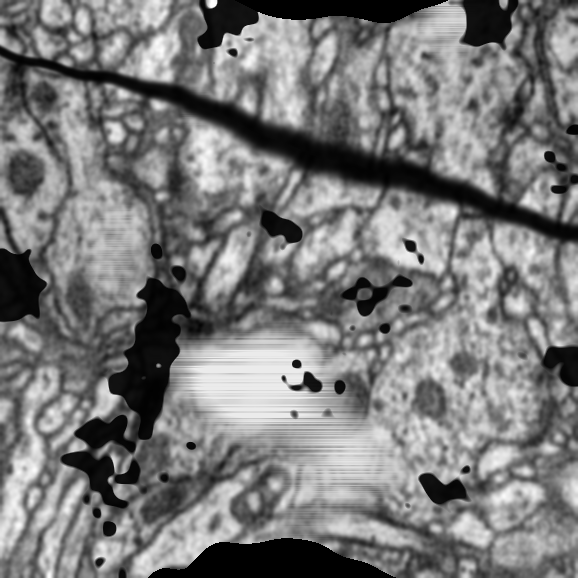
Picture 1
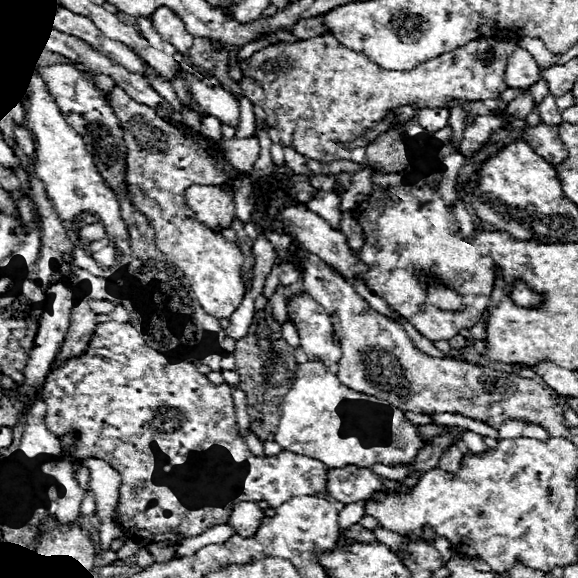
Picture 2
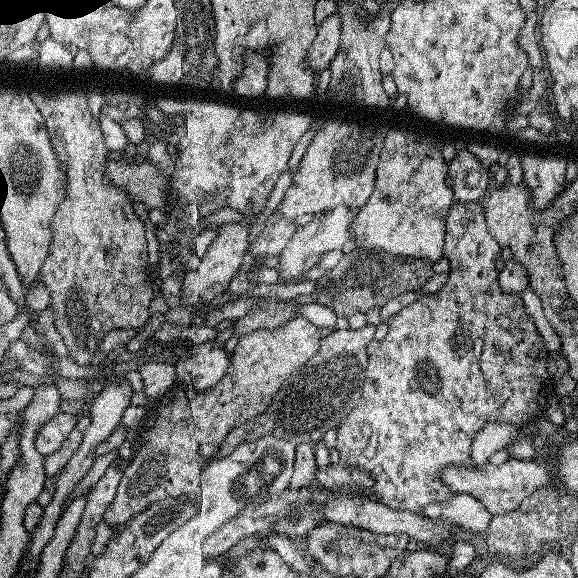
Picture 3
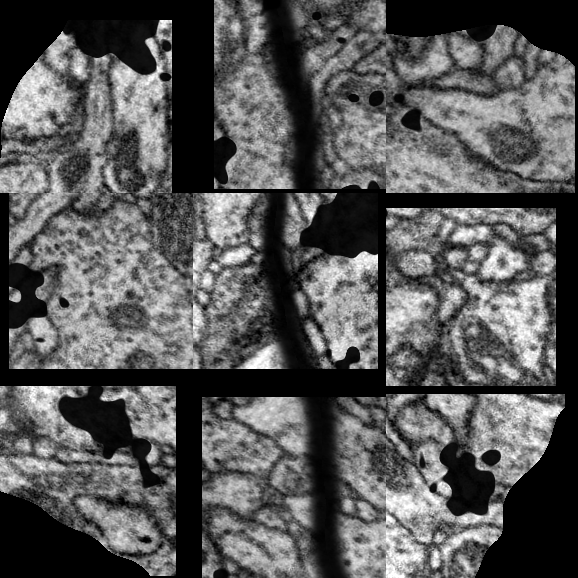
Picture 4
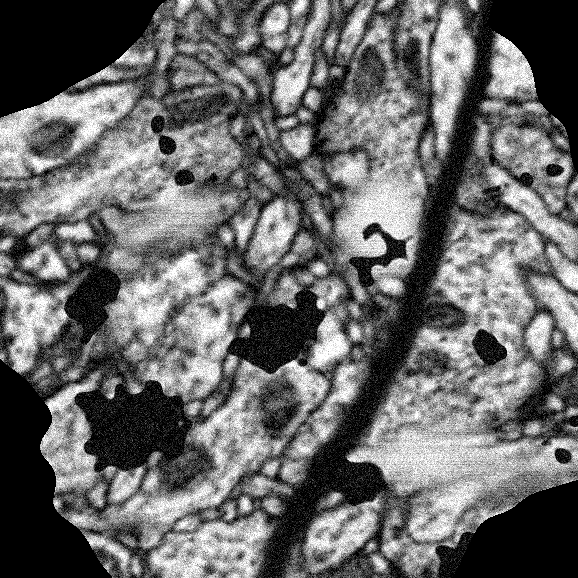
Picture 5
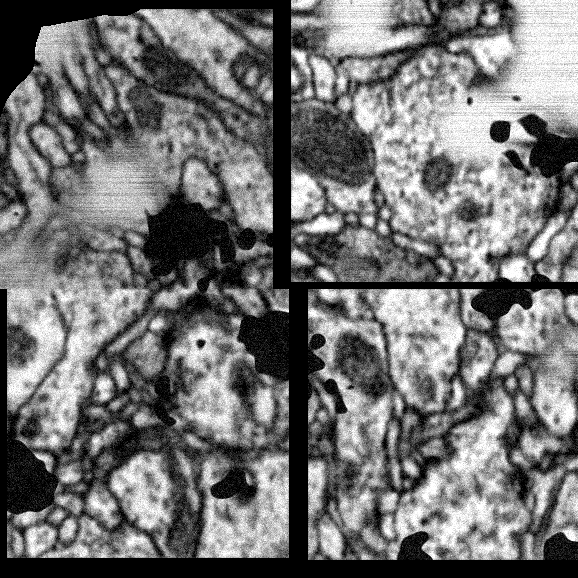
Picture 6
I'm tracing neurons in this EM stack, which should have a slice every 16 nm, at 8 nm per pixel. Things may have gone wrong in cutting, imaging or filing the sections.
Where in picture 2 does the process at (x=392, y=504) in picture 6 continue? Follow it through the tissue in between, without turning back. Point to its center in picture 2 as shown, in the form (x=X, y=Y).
(x=512, y=429)

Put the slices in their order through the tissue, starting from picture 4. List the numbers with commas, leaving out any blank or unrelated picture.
4, 5, 3, 1, 2, 6

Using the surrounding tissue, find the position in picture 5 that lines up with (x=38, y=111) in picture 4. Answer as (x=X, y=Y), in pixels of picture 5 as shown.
(x=501, y=73)

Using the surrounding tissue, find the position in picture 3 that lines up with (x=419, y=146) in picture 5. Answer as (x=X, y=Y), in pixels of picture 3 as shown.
(x=228, y=434)

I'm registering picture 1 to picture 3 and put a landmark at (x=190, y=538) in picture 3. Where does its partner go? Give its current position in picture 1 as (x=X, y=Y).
(x=190, y=524)

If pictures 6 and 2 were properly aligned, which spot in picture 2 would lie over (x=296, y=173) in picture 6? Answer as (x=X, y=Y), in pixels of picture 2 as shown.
(x=197, y=283)

